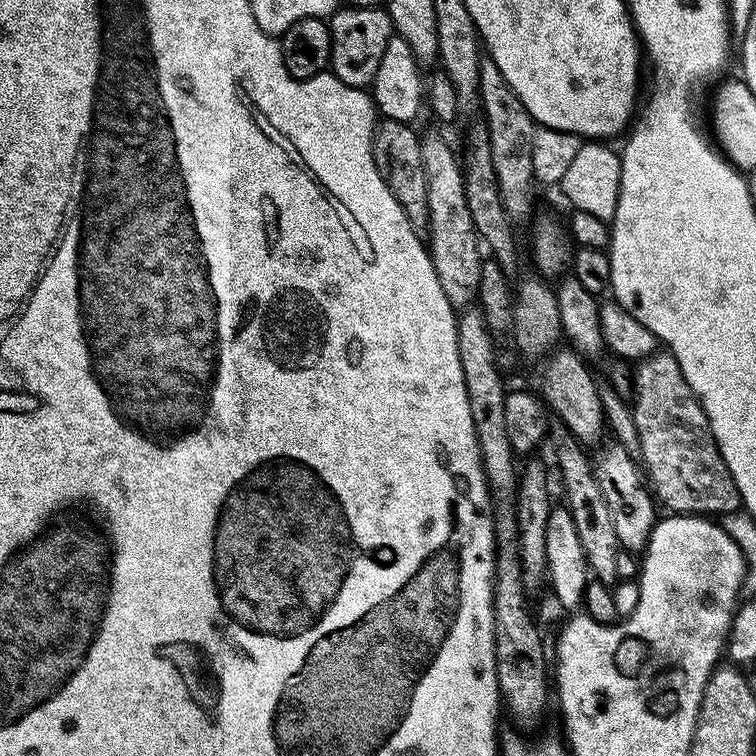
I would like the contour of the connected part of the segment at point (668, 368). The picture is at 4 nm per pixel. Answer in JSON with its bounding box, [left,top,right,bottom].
[630,350,741,518]

